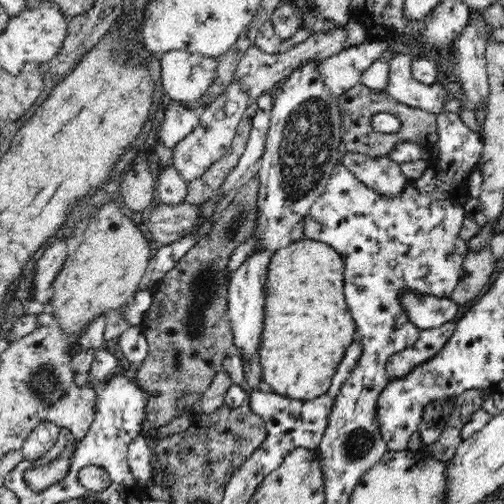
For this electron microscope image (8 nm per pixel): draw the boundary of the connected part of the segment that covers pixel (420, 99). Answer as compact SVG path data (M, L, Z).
M398 53L392 57L389 66L387 93L398 102L434 113L446 112L447 90L444 85L424 85L414 79L411 73L412 56Z

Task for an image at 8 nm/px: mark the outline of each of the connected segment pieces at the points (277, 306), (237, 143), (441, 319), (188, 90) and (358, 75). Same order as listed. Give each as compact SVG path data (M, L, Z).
M304 239L288 242L285 247L277 250L269 266L272 282L270 290L274 294L266 300L264 332L258 350L264 388L284 397L307 401L329 390L346 348L356 339L356 323L343 293L344 259L324 242Z
M244 117L239 122L229 152L222 159L217 160L201 177L187 183L186 202L201 204L218 194L221 185L238 164L239 158L245 151L251 128L252 121Z
M404 288L399 295L400 308L420 330L436 328L458 316L457 302L432 294L421 294Z
M183 50L160 55L162 84L169 100L190 102L206 93L216 78L217 58Z
M368 38L319 62L324 86L338 98L361 82L364 71L388 50L390 41Z

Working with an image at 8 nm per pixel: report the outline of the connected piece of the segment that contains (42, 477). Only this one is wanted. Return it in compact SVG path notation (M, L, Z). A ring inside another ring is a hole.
M69 444L61 455L46 466L31 468L24 472L24 480L28 483L29 488L34 492L42 491L58 480L62 480L69 470L69 457L75 449L75 444Z

